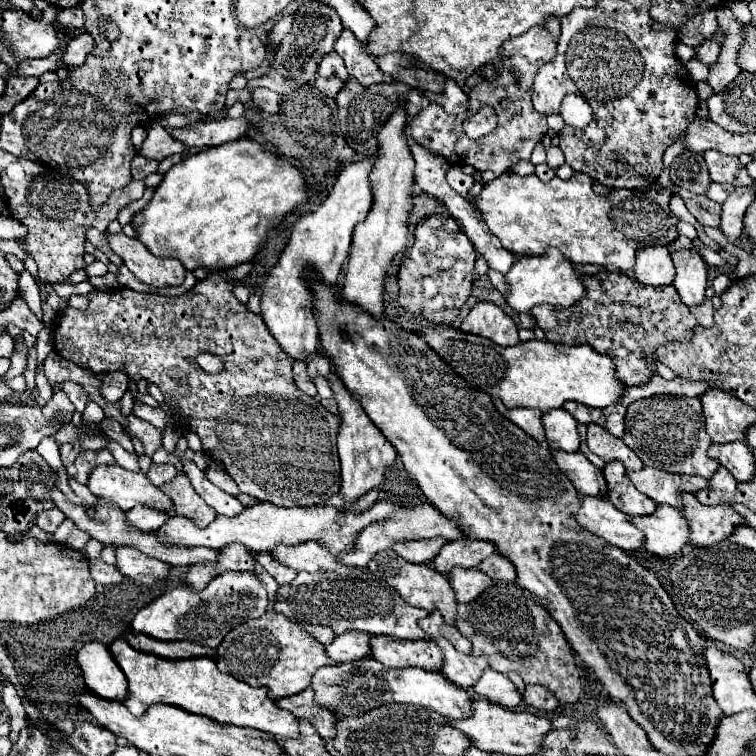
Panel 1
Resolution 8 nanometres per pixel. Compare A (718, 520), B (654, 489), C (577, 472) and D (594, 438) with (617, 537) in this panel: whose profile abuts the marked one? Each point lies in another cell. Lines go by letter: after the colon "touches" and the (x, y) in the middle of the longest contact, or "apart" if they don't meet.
A: apart
B: apart
C: touches (592, 496)
D: apart

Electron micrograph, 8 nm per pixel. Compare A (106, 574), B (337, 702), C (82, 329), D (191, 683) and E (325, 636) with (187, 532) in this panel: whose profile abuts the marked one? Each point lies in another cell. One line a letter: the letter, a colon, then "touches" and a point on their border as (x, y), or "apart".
A: apart
B: apart
C: touches (287, 506)
D: apart
E: apart

